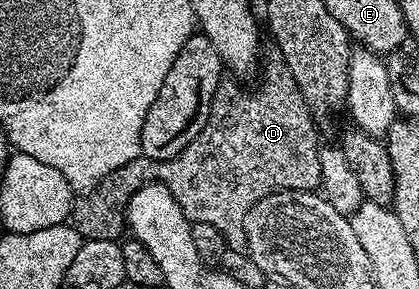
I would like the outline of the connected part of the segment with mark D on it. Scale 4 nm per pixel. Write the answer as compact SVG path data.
M272 56L272 58L268 60L267 67L263 70L263 83L261 83L256 90L242 90L234 80L236 81L234 77L227 76L220 82L217 92L213 92L213 100L209 108L209 120L205 124L205 128L201 128L199 135L195 137L176 158L170 158L168 162L153 162L149 158L140 156L129 164L121 164L121 168L109 172L109 176L105 176L101 179L92 190L80 193L78 197L74 199L69 222L70 225L74 226L83 240L92 238L93 240L116 241L116 239L120 237L118 234L121 233L122 230L124 233L125 230L125 215L127 213L129 200L142 186L148 186L151 182L160 182L162 186L169 188L169 192L173 192L173 200L177 200L177 204L181 204L181 212L185 212L187 218L190 218L192 222L213 224L213 228L217 228L225 236L228 251L242 251L247 245L247 231L245 229L247 213L261 200L265 200L270 194L279 194L282 190L309 190L315 192L320 189L321 160L319 159L319 152L321 149L321 141L319 142L318 136L315 135L315 125L317 125L317 122L311 113L311 109L307 106L307 101L301 92L301 88L297 88L297 80L293 80L293 72L289 72L289 68L283 63L283 59L278 56Z

